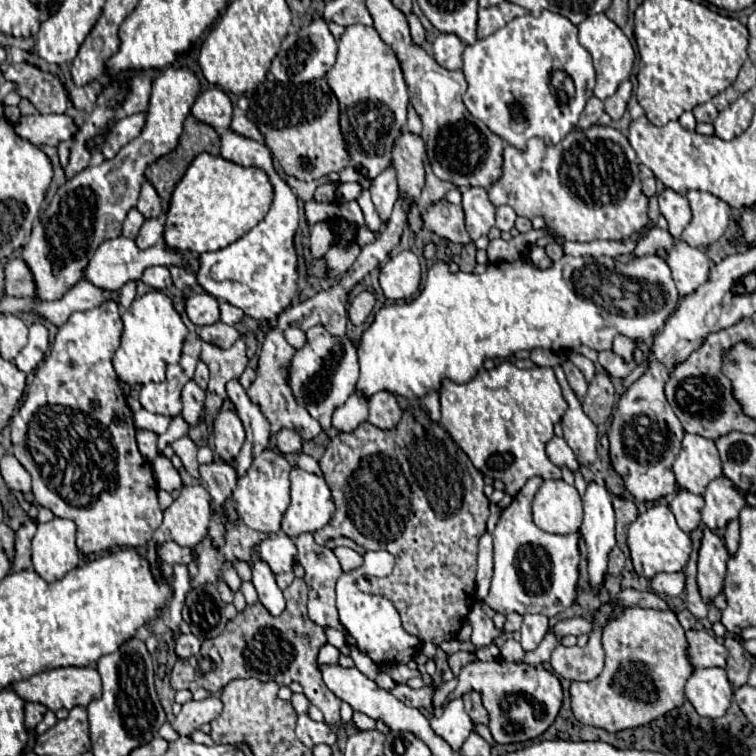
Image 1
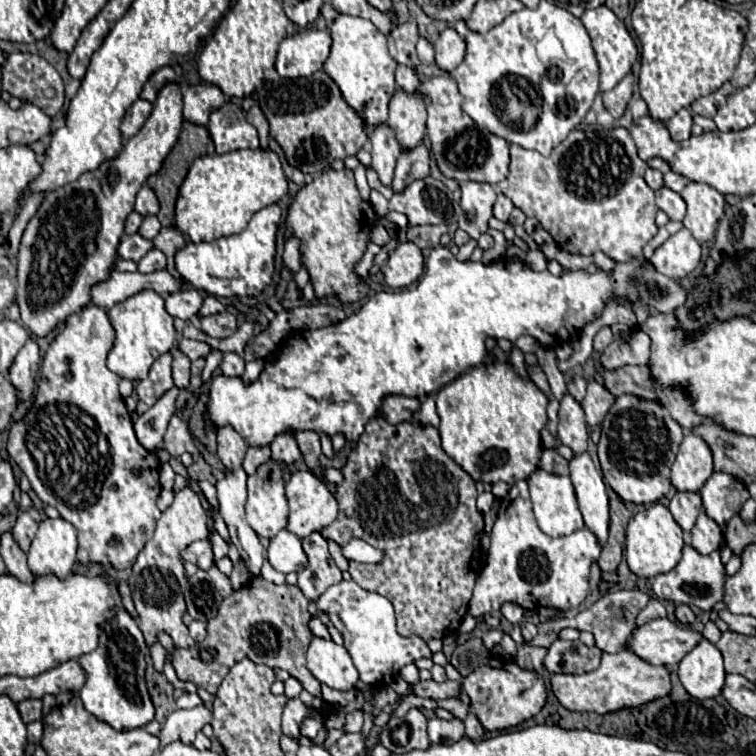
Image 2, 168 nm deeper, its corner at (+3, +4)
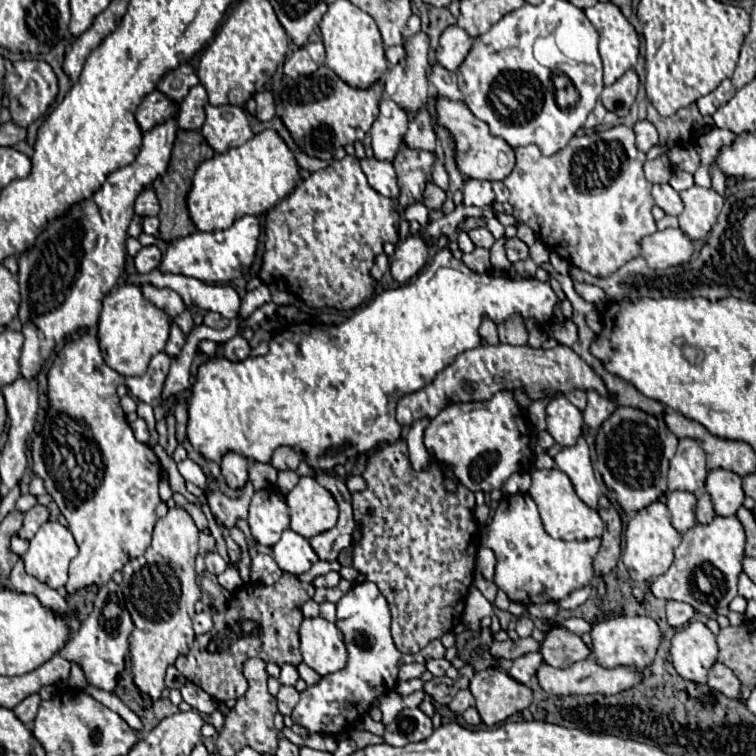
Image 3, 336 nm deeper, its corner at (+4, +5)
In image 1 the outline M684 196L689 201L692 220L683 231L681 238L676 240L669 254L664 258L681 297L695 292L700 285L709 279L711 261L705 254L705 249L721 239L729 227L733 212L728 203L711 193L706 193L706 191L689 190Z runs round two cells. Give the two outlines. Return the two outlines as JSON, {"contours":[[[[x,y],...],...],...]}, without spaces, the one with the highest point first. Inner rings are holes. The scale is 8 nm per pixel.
{"contours":[[[[689,190],[684,194],[692,211],[692,220],[681,238],[695,248],[706,249],[719,241],[729,227],[733,209],[719,197],[706,191]]],[[[679,239],[664,258],[681,297],[695,292],[709,279],[711,261],[705,253],[705,249],[692,247]]]]}

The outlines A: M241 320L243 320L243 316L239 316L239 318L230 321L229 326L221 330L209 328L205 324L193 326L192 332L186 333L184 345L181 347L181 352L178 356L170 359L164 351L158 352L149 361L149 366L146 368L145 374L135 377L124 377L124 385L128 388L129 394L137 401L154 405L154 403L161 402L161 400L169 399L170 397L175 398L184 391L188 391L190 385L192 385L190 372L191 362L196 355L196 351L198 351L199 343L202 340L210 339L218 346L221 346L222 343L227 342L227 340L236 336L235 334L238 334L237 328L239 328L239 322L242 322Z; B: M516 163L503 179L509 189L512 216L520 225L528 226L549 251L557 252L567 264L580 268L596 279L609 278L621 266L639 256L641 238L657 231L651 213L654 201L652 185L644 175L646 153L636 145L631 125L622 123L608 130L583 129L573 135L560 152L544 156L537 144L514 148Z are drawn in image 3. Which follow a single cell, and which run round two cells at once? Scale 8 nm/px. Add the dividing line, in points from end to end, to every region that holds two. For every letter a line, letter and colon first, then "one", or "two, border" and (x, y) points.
A: two, border (170, 359), (169, 369), (161, 391), (161, 399)
B: one

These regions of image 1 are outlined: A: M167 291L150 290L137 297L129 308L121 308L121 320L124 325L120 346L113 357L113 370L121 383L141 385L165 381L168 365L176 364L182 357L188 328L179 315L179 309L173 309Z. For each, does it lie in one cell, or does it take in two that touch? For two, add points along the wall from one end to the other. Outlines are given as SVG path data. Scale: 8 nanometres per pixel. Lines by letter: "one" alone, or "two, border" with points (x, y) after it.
A: one

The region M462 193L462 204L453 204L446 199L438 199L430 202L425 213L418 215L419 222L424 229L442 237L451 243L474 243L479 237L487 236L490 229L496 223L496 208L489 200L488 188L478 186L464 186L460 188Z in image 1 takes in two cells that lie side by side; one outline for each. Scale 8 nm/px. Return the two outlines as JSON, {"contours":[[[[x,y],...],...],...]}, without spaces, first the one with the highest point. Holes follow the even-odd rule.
{"contours":[[[[464,186],[462,193],[462,212],[465,230],[472,243],[479,237],[487,236],[496,223],[496,208],[489,200],[488,188]]],[[[446,199],[430,202],[425,213],[418,215],[419,222],[424,229],[442,237],[451,243],[461,245],[472,243],[465,230],[464,212],[462,204],[453,204]]]]}

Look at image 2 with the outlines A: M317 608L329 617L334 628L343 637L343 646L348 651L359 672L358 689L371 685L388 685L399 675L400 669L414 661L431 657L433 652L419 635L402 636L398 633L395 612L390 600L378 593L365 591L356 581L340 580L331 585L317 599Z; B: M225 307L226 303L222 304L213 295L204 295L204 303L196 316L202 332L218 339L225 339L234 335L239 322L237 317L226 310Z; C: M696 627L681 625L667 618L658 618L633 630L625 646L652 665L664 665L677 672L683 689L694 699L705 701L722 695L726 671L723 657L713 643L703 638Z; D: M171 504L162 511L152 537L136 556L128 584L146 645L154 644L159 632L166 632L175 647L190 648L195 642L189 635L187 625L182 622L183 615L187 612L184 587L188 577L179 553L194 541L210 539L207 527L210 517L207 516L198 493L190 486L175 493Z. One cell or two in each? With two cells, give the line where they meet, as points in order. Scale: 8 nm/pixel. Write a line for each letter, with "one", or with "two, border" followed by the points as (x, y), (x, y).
A: one
B: two, border (225, 310), (211, 314), (197, 319)
C: two, border (703, 639), (678, 662), (677, 671)
D: one

